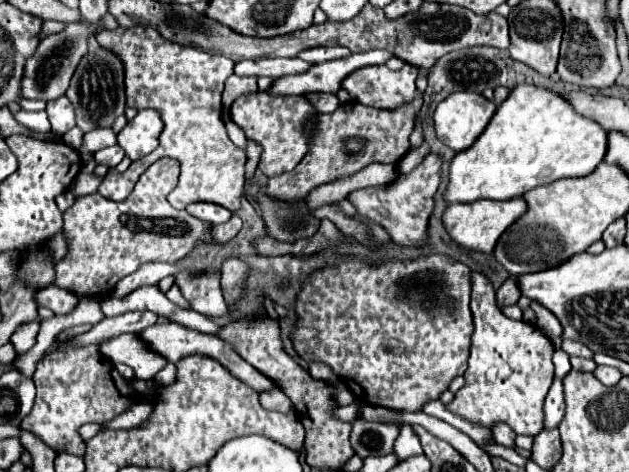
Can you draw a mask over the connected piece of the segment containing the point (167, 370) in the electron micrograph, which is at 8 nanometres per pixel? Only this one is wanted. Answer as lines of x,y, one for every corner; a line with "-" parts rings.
168,363
156,374
154,379
165,386
174,383
176,380
176,365
173,363

